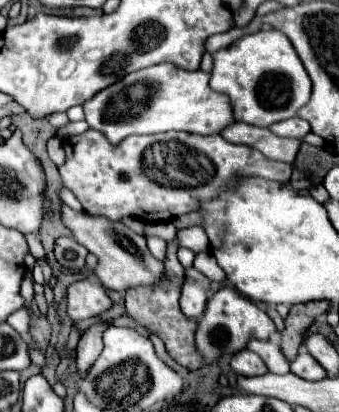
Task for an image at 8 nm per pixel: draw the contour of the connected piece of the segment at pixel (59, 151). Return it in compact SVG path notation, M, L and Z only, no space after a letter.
M51 137L47 141L47 153L49 153L49 159L59 167L65 161L65 153L63 153L63 147L61 147L61 139Z

